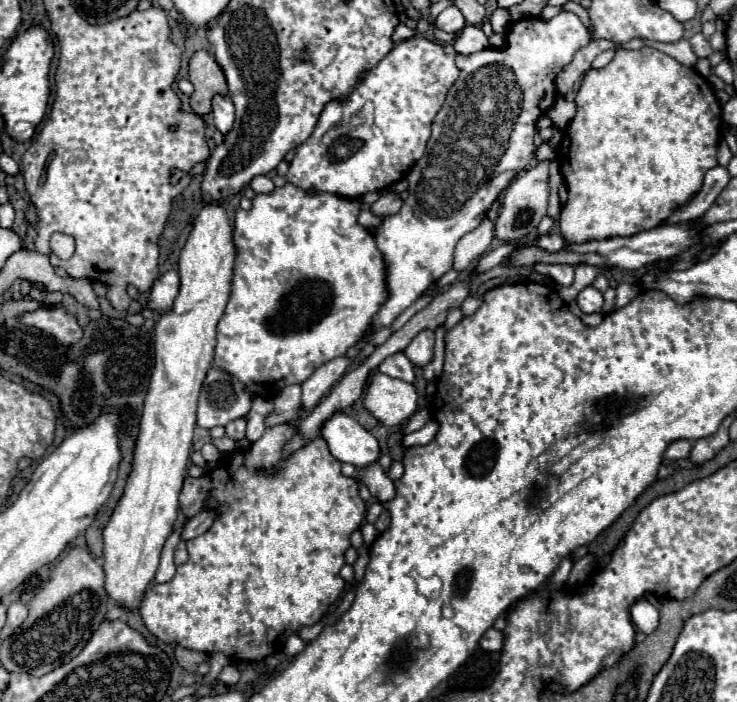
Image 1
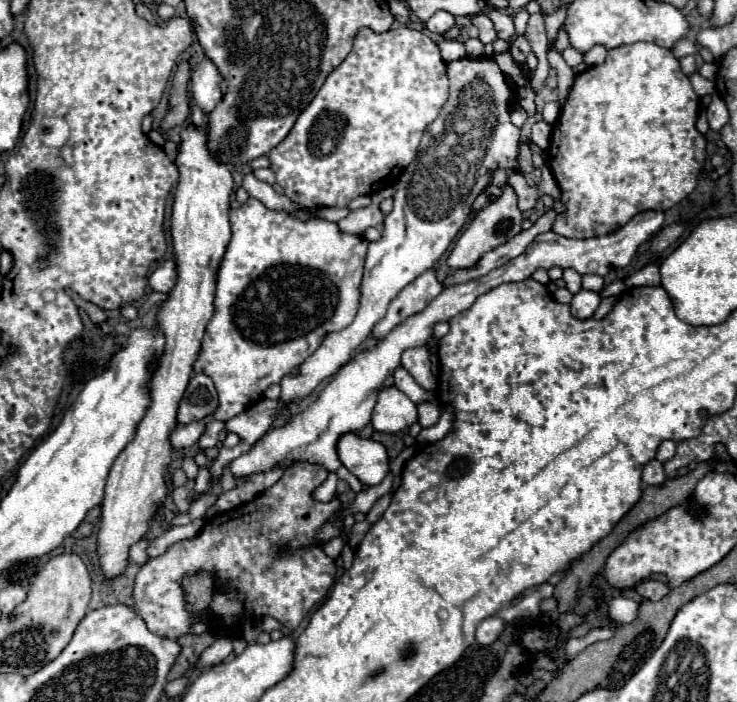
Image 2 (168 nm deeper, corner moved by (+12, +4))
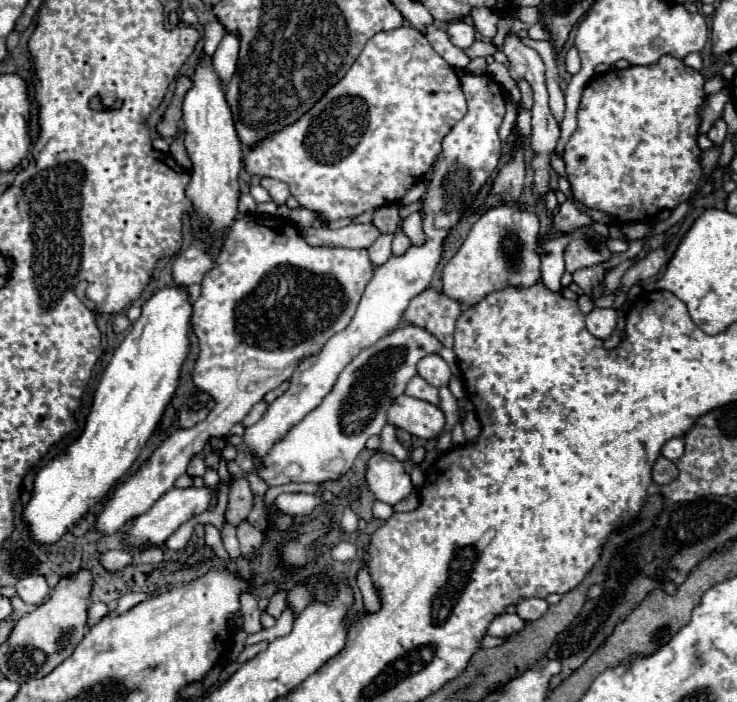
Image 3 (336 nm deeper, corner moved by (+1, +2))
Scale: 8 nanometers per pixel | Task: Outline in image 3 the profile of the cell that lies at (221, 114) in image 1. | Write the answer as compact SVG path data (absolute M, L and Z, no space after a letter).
M225 33L223 41L219 43L215 55L213 55L213 71L217 73L219 81L227 87L235 67L237 67L237 53L239 53L239 39L231 33Z

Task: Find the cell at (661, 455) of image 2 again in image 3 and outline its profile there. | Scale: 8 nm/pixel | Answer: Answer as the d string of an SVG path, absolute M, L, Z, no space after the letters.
M669 439L665 445L663 445L663 449L661 449L661 455L663 457L667 457L667 459L671 459L671 461L677 461L681 455L683 455L683 451L685 451L685 443L683 443L683 439Z

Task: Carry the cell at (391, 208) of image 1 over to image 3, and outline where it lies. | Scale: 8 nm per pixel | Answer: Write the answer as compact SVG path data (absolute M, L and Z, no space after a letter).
M351 223L341 229L309 227L303 231L309 245L335 245L349 249L367 249L379 235L381 233L373 223Z

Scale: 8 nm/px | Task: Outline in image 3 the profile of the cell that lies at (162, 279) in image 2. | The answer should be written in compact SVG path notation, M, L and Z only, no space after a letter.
M193 243L173 261L173 281L177 285L201 285L203 275L211 269L213 263L215 257L207 255L207 249L203 249L201 243Z

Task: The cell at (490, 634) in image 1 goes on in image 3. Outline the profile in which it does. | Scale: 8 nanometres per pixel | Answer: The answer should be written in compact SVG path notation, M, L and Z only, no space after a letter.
M503 613L503 615L499 615L499 617L495 617L491 621L487 633L493 635L493 637L509 637L513 633L523 631L525 625L527 623L519 615L515 615L515 613Z

